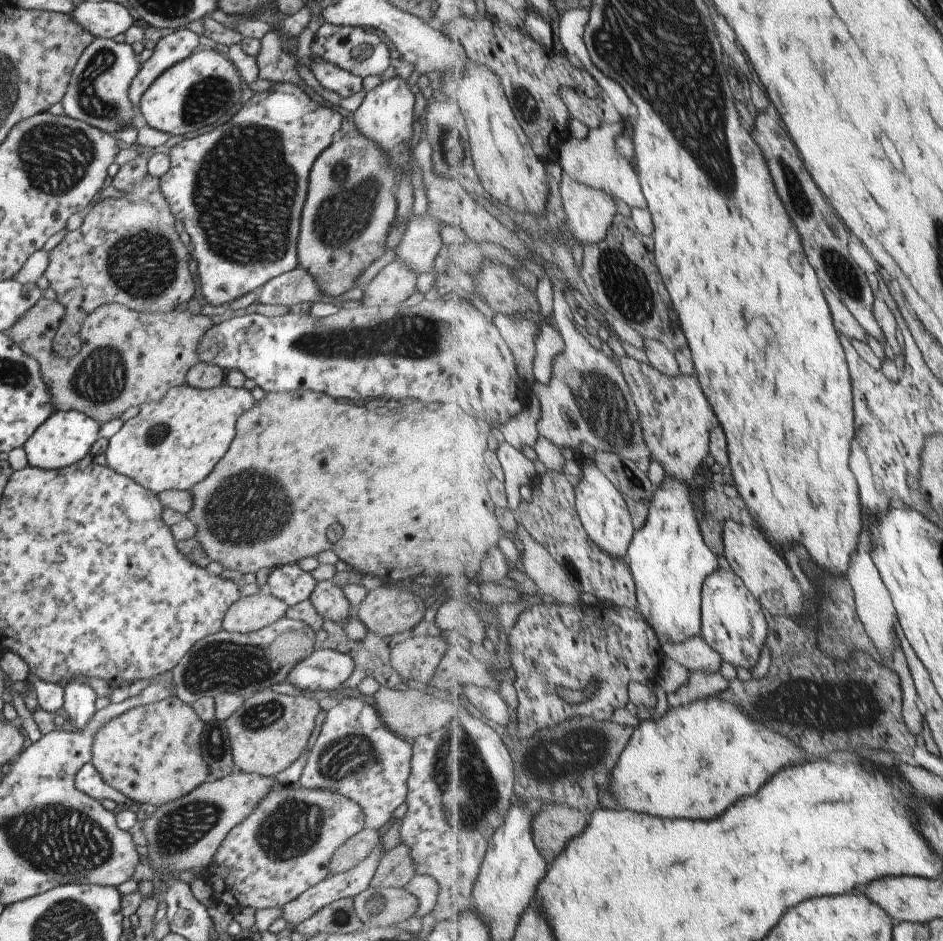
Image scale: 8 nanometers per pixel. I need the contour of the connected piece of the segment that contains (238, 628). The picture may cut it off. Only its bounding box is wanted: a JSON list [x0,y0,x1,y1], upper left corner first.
[221,591,287,634]

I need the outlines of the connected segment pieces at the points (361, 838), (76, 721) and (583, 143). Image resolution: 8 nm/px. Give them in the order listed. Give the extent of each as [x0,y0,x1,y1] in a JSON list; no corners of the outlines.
[[327,829,379,876],[61,680,97,730],[555,122,647,208]]

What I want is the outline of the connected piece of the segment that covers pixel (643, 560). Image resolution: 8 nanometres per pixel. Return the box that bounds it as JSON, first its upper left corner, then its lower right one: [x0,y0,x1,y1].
[627,476,719,644]

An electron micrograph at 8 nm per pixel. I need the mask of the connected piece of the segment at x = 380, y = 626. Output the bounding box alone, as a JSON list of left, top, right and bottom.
[354,584,423,636]

